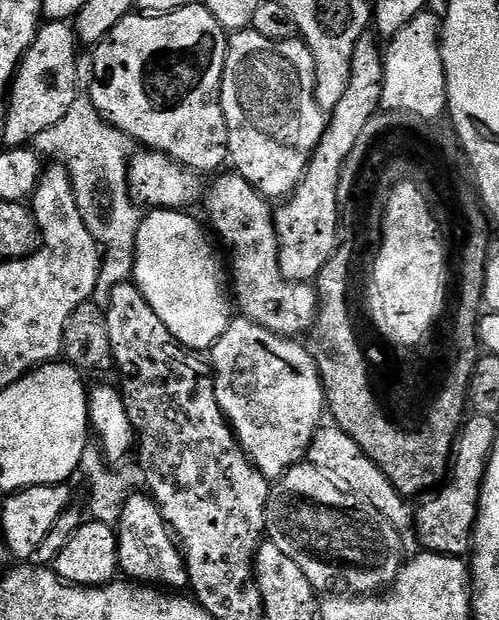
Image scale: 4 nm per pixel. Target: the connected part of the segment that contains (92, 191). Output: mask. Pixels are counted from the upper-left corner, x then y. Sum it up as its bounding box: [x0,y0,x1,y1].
[33,97,137,296]

